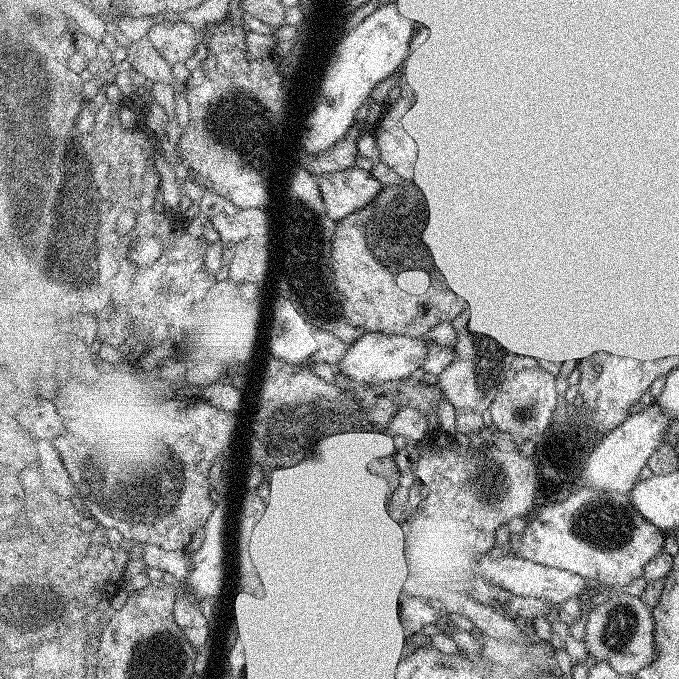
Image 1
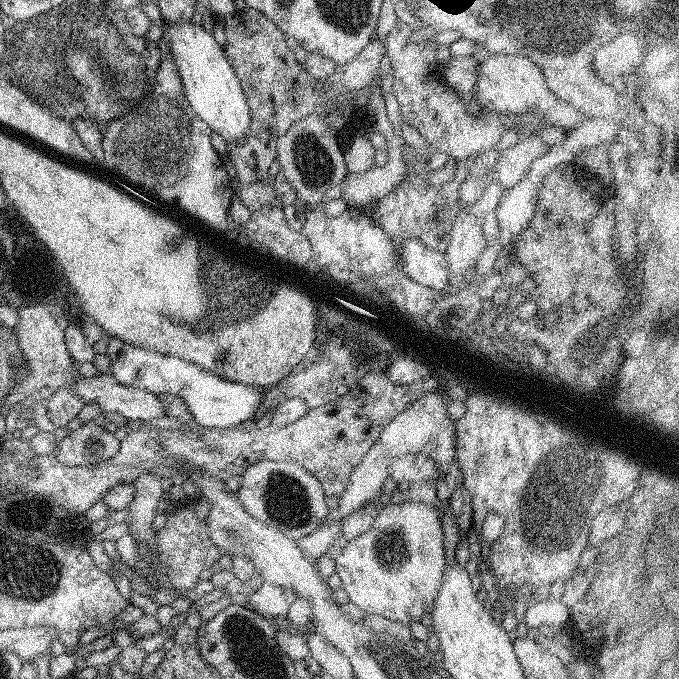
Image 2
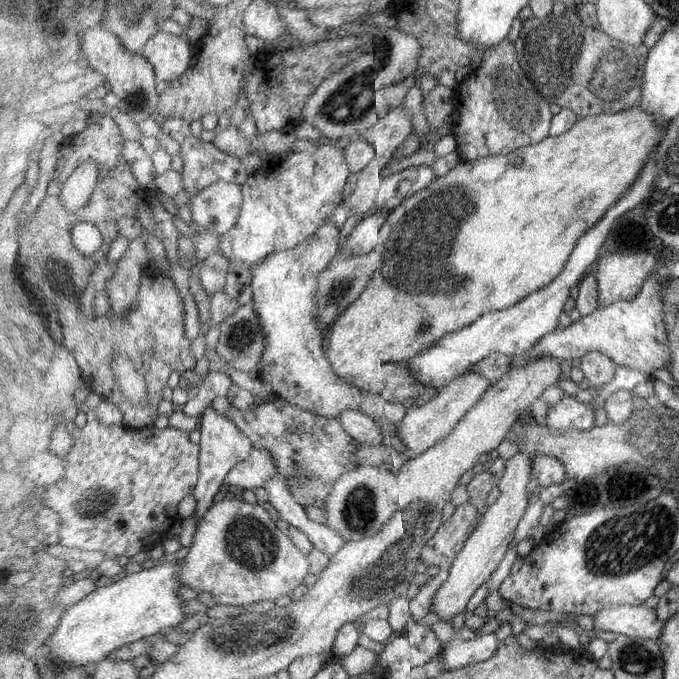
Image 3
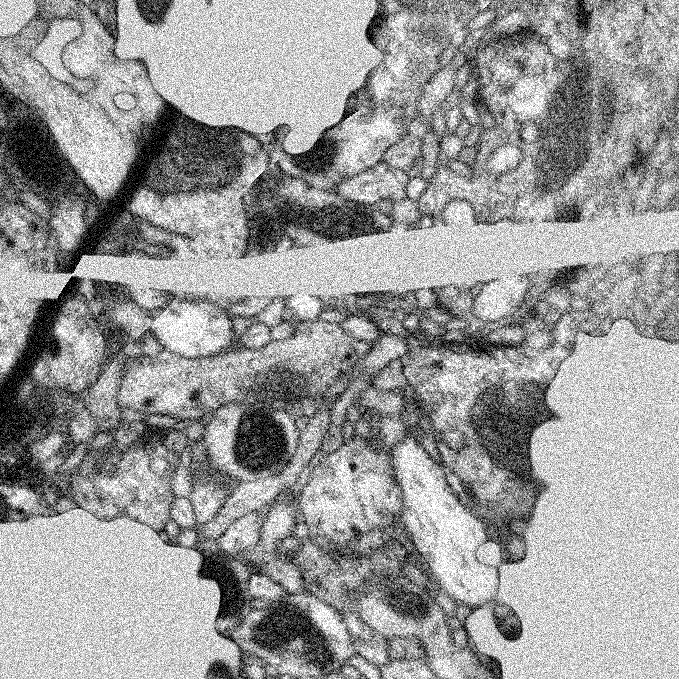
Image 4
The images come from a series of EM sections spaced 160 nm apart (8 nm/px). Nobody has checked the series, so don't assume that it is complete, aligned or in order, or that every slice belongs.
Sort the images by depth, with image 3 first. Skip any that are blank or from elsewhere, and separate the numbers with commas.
3, 2, 4, 1

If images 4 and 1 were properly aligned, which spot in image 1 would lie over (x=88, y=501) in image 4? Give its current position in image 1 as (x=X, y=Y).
(x=484, y=513)

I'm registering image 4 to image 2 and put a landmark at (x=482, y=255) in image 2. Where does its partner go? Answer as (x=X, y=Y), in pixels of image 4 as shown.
(x=445, y=104)

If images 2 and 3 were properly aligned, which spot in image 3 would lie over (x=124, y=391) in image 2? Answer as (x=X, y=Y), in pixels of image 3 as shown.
(x=529, y=345)

